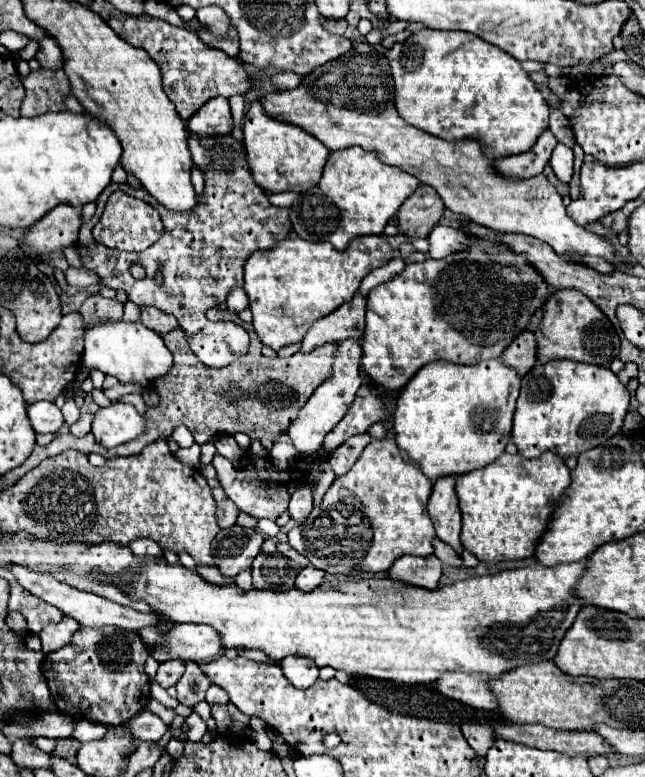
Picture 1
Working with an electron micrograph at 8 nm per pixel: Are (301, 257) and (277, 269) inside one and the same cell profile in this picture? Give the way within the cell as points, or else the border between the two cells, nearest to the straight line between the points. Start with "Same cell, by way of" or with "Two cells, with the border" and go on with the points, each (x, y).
Same cell, by way of (289, 267)

